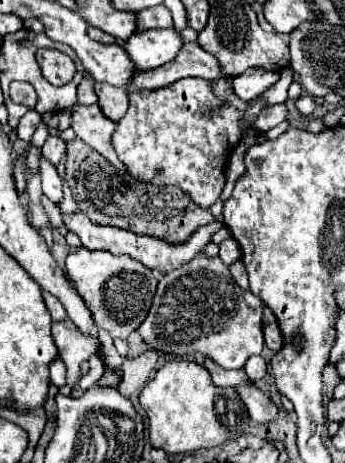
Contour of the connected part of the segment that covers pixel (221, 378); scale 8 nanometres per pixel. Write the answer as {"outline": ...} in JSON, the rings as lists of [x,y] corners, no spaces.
{"outline":[[[206,358],[206,370],[212,374],[212,382],[216,382],[216,386],[232,386],[232,388],[238,388],[238,386],[244,386],[244,384],[254,384],[244,370],[224,370],[222,366],[216,366],[210,358]]]}

